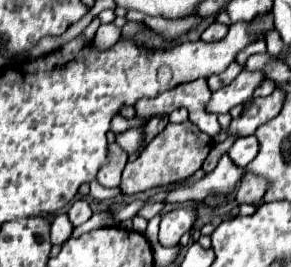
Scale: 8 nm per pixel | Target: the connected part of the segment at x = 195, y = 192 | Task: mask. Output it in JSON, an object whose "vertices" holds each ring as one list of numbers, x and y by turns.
{"vertices":[[224,155,220,159,218,167,210,175,206,175,204,179,200,179,192,185,172,189,166,195,164,203,174,205,174,203,186,203,186,201,202,201,208,195,228,195,240,183,242,175,244,175,244,169,232,165,230,157]]}

